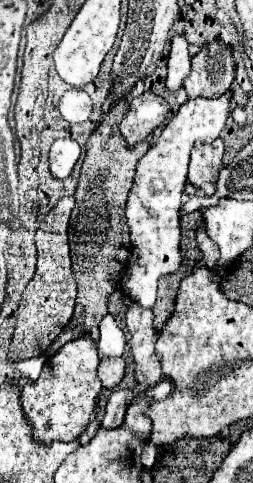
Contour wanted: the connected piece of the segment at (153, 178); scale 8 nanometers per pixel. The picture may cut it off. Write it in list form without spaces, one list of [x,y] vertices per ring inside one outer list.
[[[230,94],[220,98],[196,98],[180,106],[176,116],[164,126],[158,140],[150,150],[138,160],[134,186],[128,194],[125,216],[132,236],[132,248],[138,256],[136,266],[128,268],[128,278],[122,284],[122,290],[142,308],[152,308],[156,300],[156,282],[162,274],[178,270],[180,256],[180,206],[182,192],[188,174],[188,158],[196,140],[212,142],[220,136],[224,122],[228,118]]]

